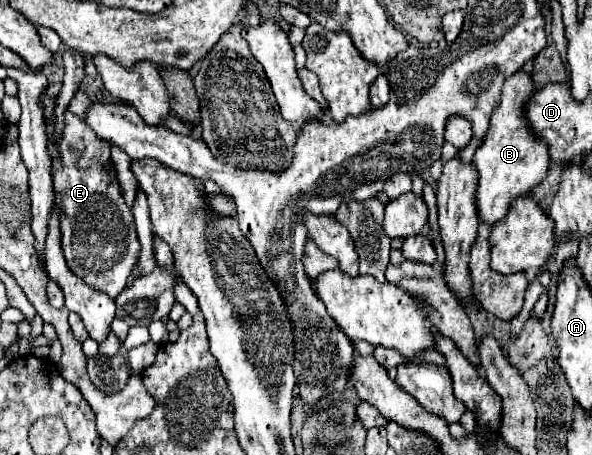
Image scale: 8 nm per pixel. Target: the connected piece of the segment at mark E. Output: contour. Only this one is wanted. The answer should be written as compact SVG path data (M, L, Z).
M47 93L41 95L41 107L47 127L47 149L51 155L55 203L59 205L63 255L67 267L91 289L107 293L111 299L115 299L115 295L123 291L141 251L133 213L123 201L121 187L111 187L111 183L107 183L107 171L103 171L103 163L107 163L111 157L109 143L103 143L103 139L99 139L91 131L91 127L87 127L69 109L65 111L61 139L55 141L55 101L57 97L49 97Z

